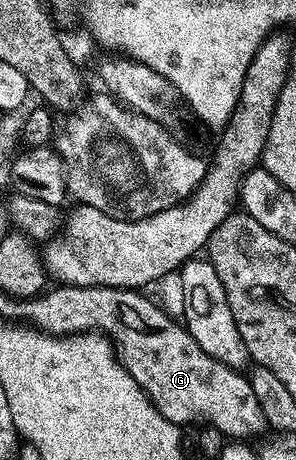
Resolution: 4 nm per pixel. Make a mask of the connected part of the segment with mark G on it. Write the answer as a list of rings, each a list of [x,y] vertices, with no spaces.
[[[59,285],[54,289],[58,290],[51,289],[45,296],[39,296],[25,303],[26,314],[35,321],[33,323],[55,336],[94,328],[90,326],[100,326],[104,329],[101,331],[107,332],[117,342],[123,365],[142,385],[143,390],[150,395],[154,406],[168,421],[176,423],[179,428],[185,427],[185,422],[201,421],[202,424],[216,427],[230,440],[254,440],[250,438],[267,433],[266,417],[260,408],[256,392],[252,392],[249,377],[208,356],[208,352],[204,352],[204,348],[200,348],[200,344],[192,340],[185,325],[181,321],[173,322],[152,299],[142,295],[145,293],[138,290],[115,290],[113,286]]]

